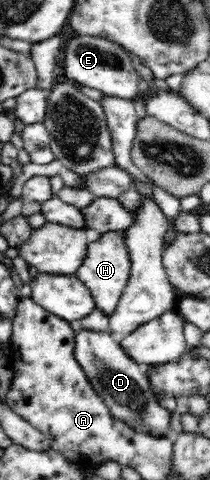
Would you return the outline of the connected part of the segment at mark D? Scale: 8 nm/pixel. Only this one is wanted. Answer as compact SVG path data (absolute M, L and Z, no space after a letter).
M77 330L72 336L72 355L115 418L135 427L137 431L164 436L161 432L171 424L169 419L172 414L159 405L151 390L146 375L148 365L137 364L108 331Z

